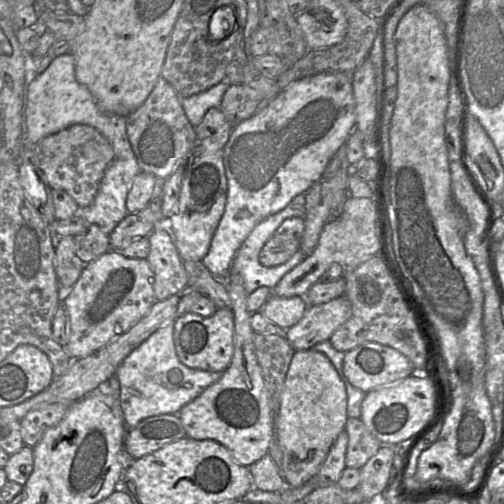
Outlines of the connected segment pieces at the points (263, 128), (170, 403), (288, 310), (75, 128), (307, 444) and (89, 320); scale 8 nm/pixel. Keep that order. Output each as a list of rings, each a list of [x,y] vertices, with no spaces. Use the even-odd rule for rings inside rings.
[[[336,72],[317,74],[292,83],[261,111],[233,126],[223,148],[227,178],[225,211],[213,235],[209,251],[202,259],[215,277],[224,283],[228,281],[229,275],[238,277],[249,295],[261,286],[273,289],[285,274],[305,259],[306,255],[299,250],[287,262],[266,267],[259,262],[259,254],[284,220],[305,217],[305,206],[291,205],[290,202],[297,195],[305,193],[321,177],[333,155],[347,142],[355,125],[352,73]]]
[[[172,321],[151,334],[121,362],[115,371],[119,382],[119,402],[125,428],[132,429],[148,417],[163,414],[178,414],[186,404],[198,397],[205,389],[217,382],[222,373],[192,369],[183,365],[176,354],[174,344],[174,322]]]
[[[271,295],[262,308],[264,316],[283,329],[298,323],[308,308],[300,296],[278,297]]]
[[[74,124],[49,134],[36,144],[38,166],[52,190],[66,191],[83,209],[94,202],[105,171],[115,153],[111,143],[94,127]]]
[[[312,348],[295,351],[275,417],[275,436],[282,449],[280,474],[286,487],[301,487],[317,475],[347,417],[346,388],[329,358]]]
[[[110,249],[87,264],[75,285],[62,296],[70,318],[67,353],[79,359],[96,352],[145,317],[156,301],[154,273],[147,259],[129,258]]]

